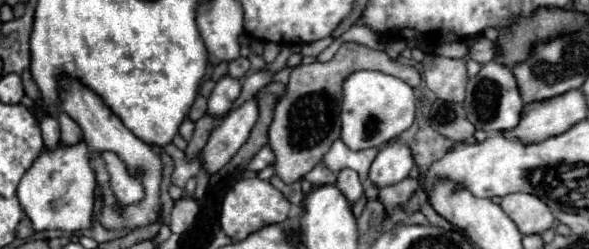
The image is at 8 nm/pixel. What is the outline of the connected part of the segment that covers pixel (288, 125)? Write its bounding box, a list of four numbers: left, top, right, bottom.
[269,43,421,183]

